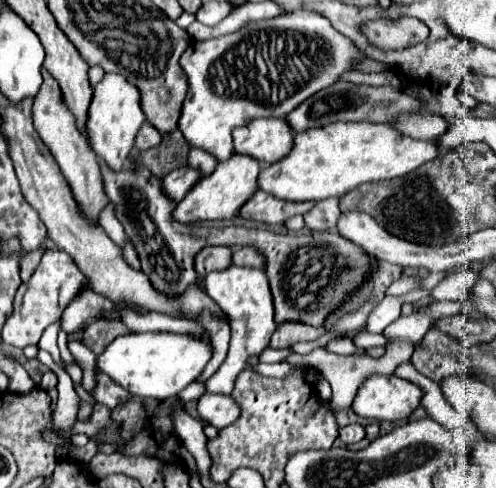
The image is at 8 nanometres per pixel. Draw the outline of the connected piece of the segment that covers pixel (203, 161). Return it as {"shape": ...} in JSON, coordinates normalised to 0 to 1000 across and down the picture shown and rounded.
{"shape":[[[387,303],[379,316],[379,340],[395,352],[403,352],[407,365],[415,365],[419,357],[431,352],[435,344],[435,328],[427,328],[427,320],[419,320],[419,311],[403,311],[399,303]]]}

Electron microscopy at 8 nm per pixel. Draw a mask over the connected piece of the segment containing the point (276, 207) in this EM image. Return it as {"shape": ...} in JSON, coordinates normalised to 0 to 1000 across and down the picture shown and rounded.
{"shape":[[[516,393],[480,434],[484,447],[508,447],[532,459],[573,459],[585,443],[597,439],[613,439],[621,434],[621,426],[629,426],[629,414],[605,414],[605,418],[589,418],[589,414],[569,414],[556,410],[552,402],[540,402],[536,393]]]}

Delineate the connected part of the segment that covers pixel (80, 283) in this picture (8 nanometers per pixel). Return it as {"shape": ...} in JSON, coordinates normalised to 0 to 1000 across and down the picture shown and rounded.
{"shape":[[[93,512],[81,545],[65,561],[56,578],[48,578],[28,611],[28,635],[12,652],[4,672],[8,705],[52,713],[60,705],[77,705],[93,668],[121,656],[125,635],[169,594],[173,566],[153,549],[145,529],[125,512]]]}

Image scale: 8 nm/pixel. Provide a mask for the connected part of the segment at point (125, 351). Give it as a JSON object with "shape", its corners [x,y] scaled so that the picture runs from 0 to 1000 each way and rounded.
{"shape":[[[290,680],[238,689],[194,738],[194,758],[214,766],[226,783],[254,795],[282,816],[335,820],[355,811],[367,795],[395,779],[427,730],[427,709],[391,689],[363,689],[347,680]]]}

